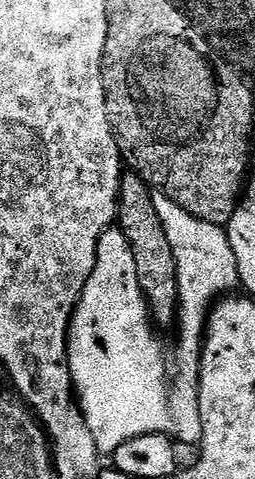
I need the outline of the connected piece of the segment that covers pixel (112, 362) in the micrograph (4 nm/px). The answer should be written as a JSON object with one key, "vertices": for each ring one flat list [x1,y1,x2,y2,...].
{"vertices":[[154,191,153,201,167,238,177,252,176,268,181,270,179,329,185,365,181,368,181,381,169,388,169,360,160,338,153,336,155,328,139,284,131,246,120,227,108,228,99,238,97,265,85,283,69,327,69,368,73,372,75,395,101,454,111,454,123,442,143,434,163,432,182,445,196,445,200,441,197,386,201,379,203,337,214,304,239,284,233,243,222,225,195,218,162,192]]}

